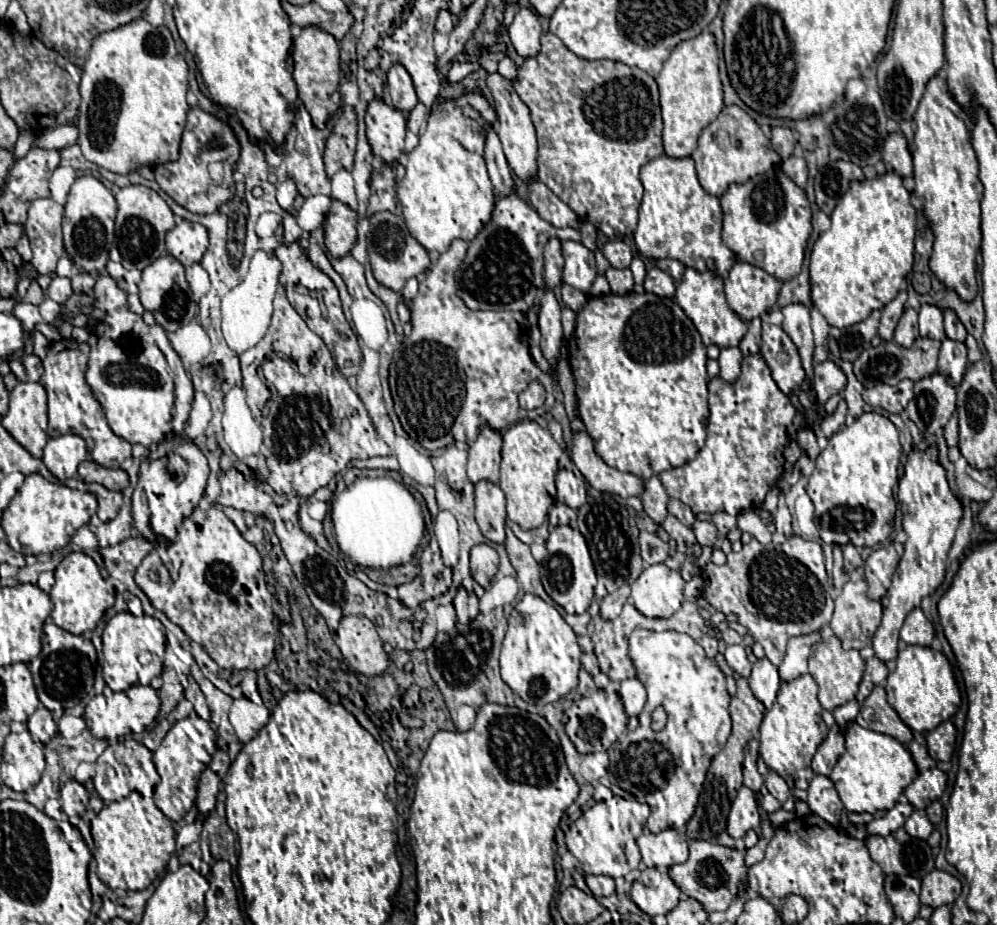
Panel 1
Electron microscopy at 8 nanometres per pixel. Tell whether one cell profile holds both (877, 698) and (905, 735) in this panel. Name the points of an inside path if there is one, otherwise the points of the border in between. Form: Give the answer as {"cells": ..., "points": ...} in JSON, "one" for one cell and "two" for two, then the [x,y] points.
{"cells":"one","points":[[887,721]]}

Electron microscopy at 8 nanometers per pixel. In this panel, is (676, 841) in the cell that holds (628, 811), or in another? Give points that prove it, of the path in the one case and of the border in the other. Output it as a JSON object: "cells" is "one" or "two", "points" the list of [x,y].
{"cells":"two","points":[[642,866],[641,854],[636,840],[643,834],[643,831],[646,828]]}

